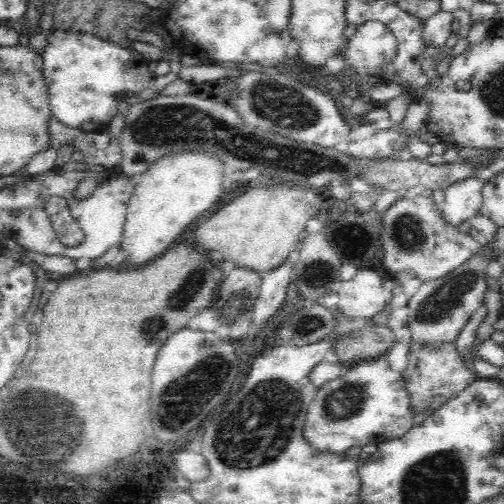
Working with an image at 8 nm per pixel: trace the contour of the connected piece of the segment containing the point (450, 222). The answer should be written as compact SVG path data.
M469 178L446 188L440 211L447 228L458 228L464 222L469 222L472 216L479 214L484 185L476 184L476 178Z

